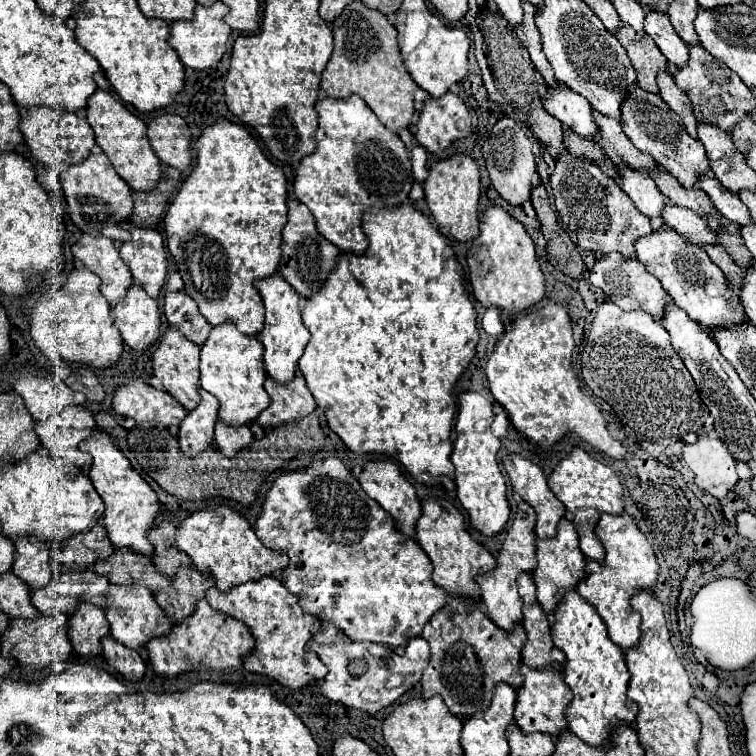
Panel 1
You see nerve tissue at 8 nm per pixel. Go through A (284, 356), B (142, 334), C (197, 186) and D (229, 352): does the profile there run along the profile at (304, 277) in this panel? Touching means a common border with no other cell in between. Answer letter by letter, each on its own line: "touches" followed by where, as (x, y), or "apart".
A: touches (290, 285)
B: apart
C: touches (281, 234)
D: apart

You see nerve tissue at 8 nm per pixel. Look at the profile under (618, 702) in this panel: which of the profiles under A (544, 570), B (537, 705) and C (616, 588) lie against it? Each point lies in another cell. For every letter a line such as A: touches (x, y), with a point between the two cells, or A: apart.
A: touches (561, 600)
B: touches (569, 700)
C: touches (600, 618)

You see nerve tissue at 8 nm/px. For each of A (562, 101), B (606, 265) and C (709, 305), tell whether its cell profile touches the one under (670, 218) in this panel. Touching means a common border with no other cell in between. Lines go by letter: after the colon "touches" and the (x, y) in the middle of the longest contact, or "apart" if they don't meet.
A: apart
B: apart
C: touches (682, 235)

